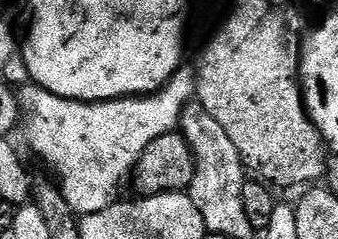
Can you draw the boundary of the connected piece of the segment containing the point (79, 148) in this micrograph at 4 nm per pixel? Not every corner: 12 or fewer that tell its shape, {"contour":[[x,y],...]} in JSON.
{"contour":[[195,69],[155,94],[70,102],[18,90],[32,146],[73,214],[121,197],[179,127]]}

